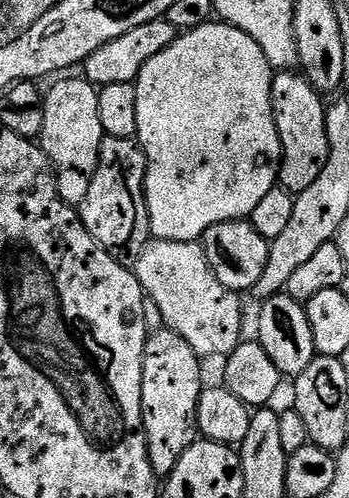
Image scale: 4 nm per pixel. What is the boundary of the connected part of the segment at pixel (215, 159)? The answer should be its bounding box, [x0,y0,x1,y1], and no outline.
[135,21,281,243]

